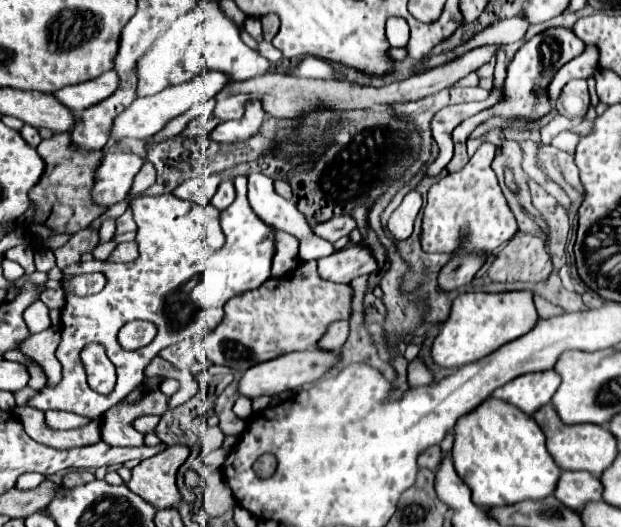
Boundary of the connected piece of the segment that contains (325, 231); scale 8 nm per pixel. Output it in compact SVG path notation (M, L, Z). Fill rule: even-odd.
M340 214L340 216L334 216L334 218L328 220L328 222L322 222L322 224L314 226L312 230L314 230L318 236L326 238L328 242L336 242L336 240L340 240L342 236L348 236L354 228L356 228L356 220L354 220L350 214Z

